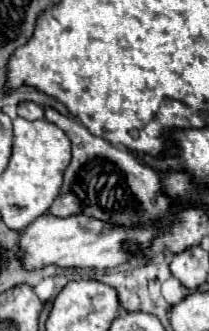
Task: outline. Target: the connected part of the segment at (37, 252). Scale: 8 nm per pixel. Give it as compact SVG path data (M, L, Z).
M41 215L35 223L27 225L19 237L19 261L27 271L43 269L47 265L57 267L91 267L91 269L109 269L125 263L129 257L123 251L123 241L139 241L141 245L149 245L153 229L121 229L85 215L73 215L67 219L59 219L53 215Z

